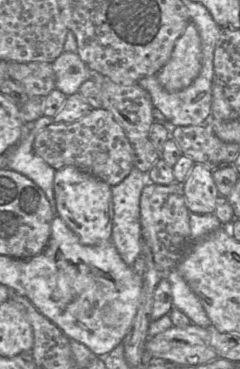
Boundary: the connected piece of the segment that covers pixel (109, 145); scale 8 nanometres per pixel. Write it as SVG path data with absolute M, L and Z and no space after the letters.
M92 108L88 114L71 123L46 126L35 136L33 148L55 170L75 166L110 186L123 181L134 167L132 144L113 114L104 108Z

